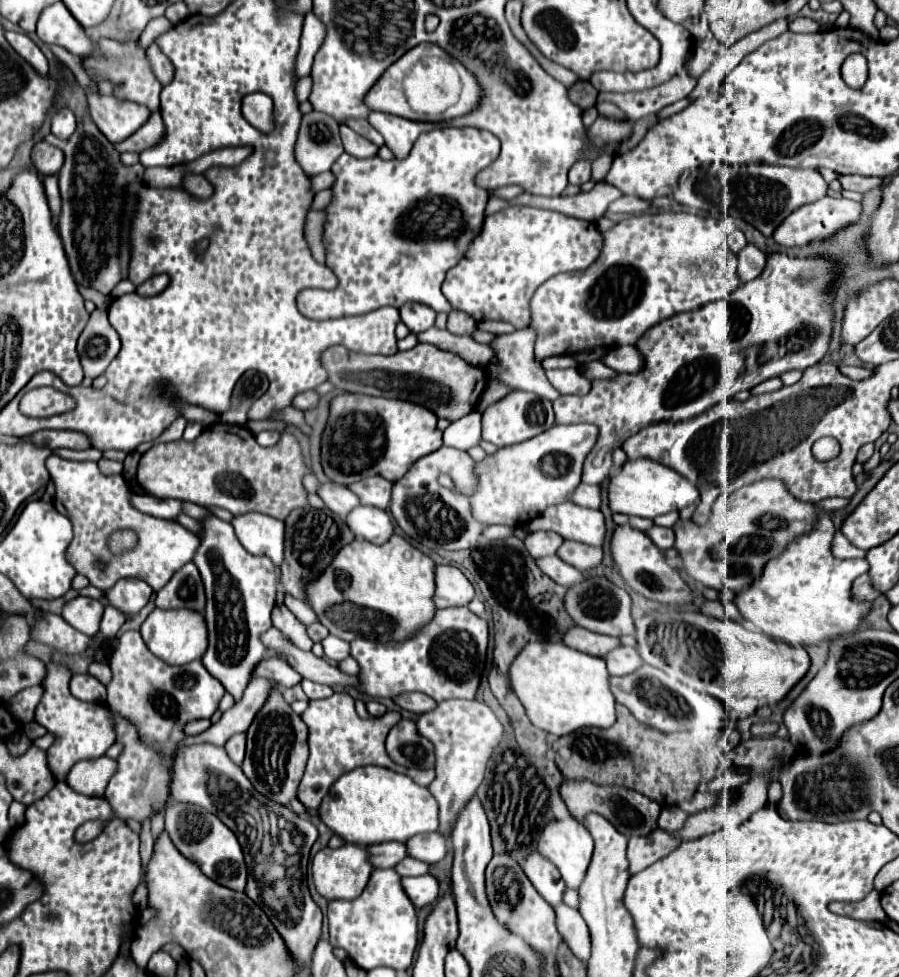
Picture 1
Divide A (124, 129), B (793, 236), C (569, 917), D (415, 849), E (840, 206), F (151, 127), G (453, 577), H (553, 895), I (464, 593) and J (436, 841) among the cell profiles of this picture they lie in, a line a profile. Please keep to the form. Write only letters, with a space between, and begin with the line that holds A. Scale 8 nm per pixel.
A
B E
C
D J
F
G I
H

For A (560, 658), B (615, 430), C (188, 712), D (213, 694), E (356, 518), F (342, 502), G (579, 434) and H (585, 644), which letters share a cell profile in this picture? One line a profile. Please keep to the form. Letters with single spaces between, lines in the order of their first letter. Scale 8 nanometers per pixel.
A
B
C D
E
F
G
H

